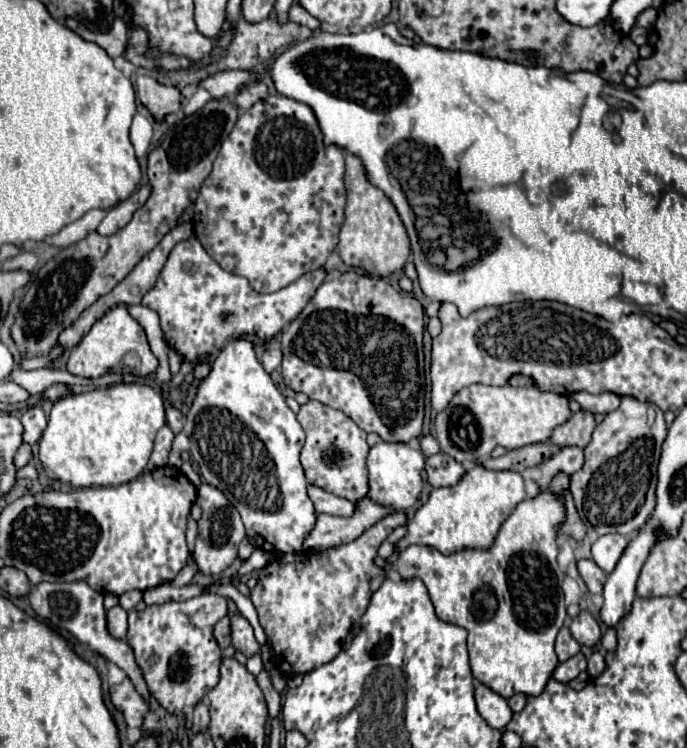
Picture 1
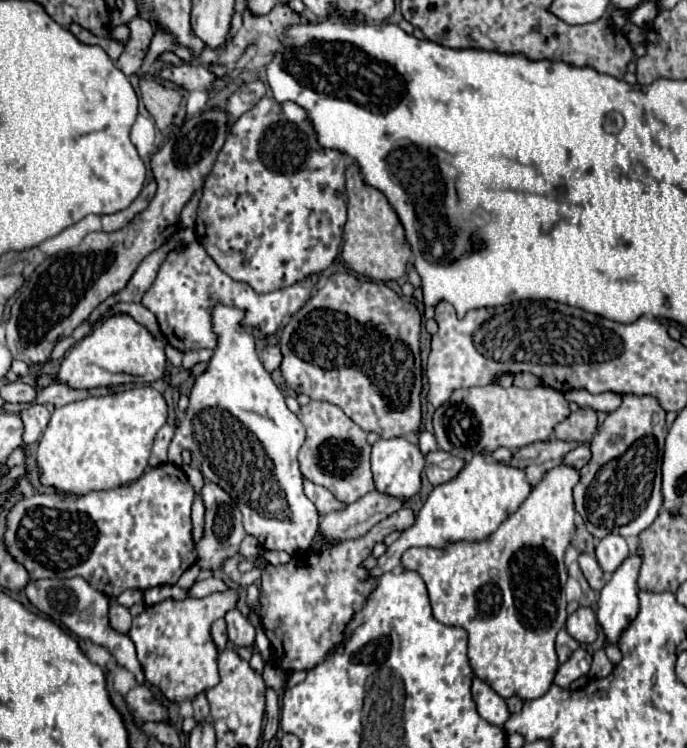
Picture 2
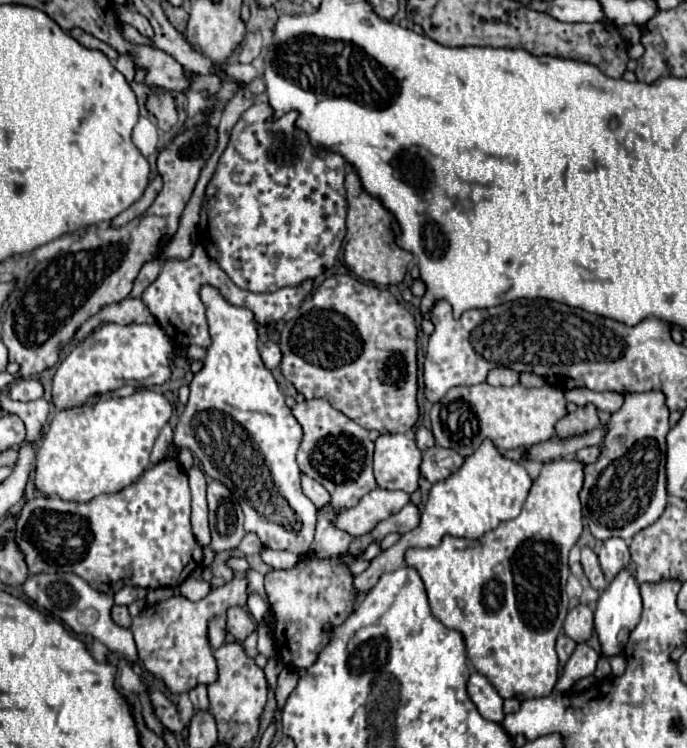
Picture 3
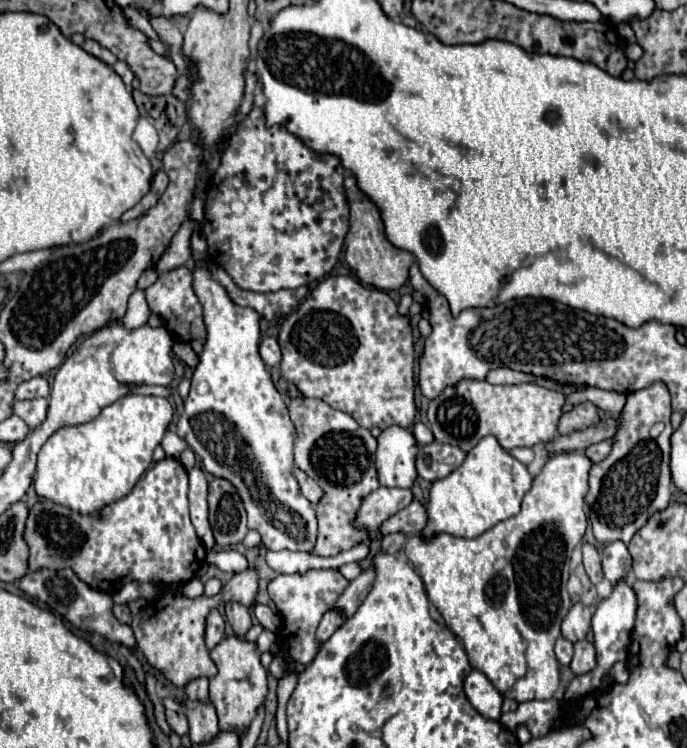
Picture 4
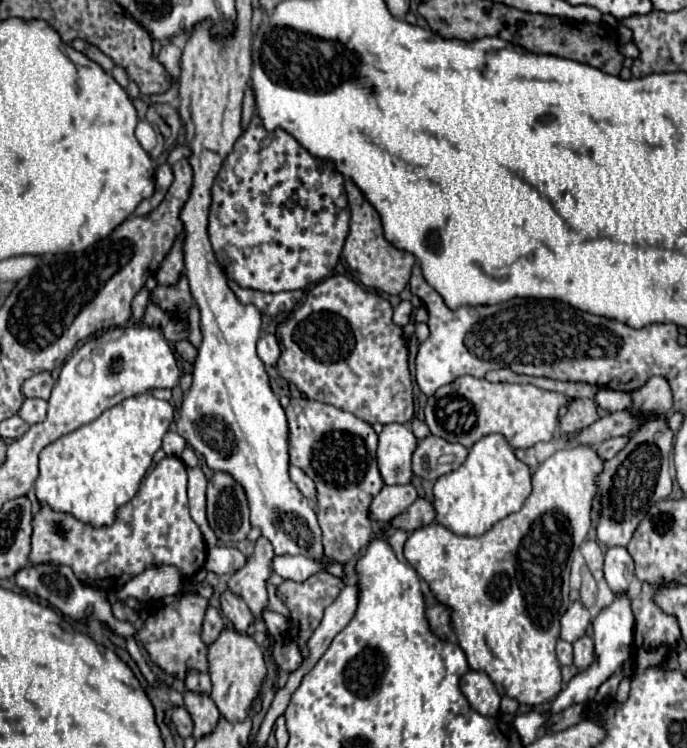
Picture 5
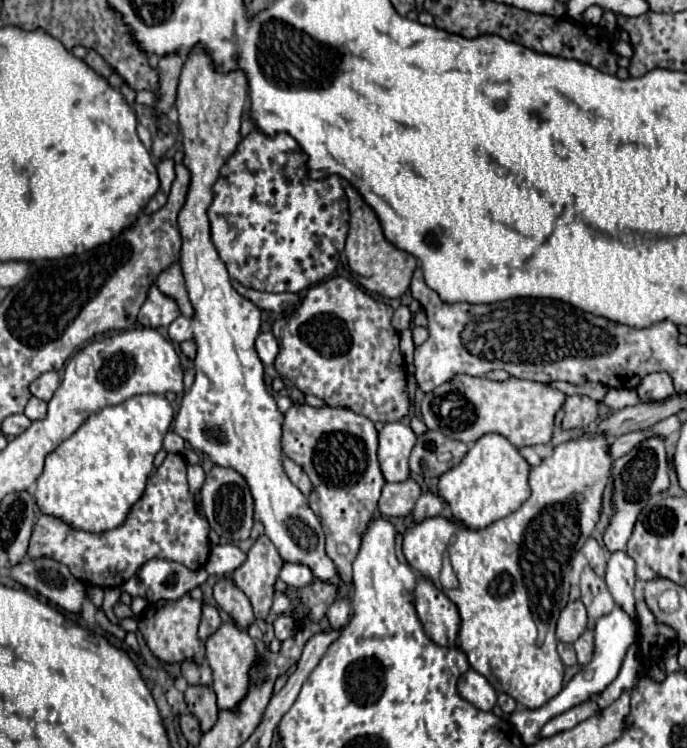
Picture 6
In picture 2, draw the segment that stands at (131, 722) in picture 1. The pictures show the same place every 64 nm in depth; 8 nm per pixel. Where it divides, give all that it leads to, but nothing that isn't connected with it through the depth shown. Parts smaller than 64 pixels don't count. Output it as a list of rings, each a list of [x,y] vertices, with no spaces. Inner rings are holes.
[[[148,686],[144,688],[130,688],[128,694],[124,696],[130,714],[134,716],[134,724],[142,728],[144,722],[160,722],[166,718],[166,710],[162,704],[154,700],[154,694],[150,692]]]

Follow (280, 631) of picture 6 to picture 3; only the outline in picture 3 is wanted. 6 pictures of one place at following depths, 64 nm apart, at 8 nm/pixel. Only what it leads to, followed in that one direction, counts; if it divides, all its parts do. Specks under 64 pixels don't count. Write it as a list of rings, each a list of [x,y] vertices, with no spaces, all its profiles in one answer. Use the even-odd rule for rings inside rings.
[[[250,592],[246,604],[248,604],[248,610],[250,610],[250,614],[254,616],[254,620],[258,624],[268,624],[268,620],[270,620],[270,608],[268,608],[268,604],[258,594]]]

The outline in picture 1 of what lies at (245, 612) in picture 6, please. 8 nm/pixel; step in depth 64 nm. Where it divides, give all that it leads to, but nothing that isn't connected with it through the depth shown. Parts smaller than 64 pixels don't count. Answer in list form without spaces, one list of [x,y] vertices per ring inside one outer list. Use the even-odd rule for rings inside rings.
[[[236,614],[236,616],[230,616],[230,622],[232,622],[232,646],[248,658],[258,654],[260,646],[254,638],[254,630],[248,624],[248,620],[242,618],[240,614]]]

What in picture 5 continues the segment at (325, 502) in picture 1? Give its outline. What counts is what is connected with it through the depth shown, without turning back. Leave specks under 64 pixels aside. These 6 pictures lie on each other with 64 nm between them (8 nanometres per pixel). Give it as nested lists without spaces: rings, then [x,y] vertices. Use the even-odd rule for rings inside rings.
[[[290,466],[290,478],[296,482],[296,486],[300,488],[300,492],[302,492],[308,500],[314,502],[314,498],[316,498],[316,486],[314,486],[312,478],[308,478],[308,476],[306,476],[300,468],[296,468],[296,466]]]

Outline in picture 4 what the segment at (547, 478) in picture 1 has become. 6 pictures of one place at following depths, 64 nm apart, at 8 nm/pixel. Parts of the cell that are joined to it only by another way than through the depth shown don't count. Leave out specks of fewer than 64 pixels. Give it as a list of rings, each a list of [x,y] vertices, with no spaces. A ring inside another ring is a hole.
[[[604,440],[604,442],[600,442],[600,444],[588,446],[588,448],[584,450],[584,454],[590,458],[590,462],[600,462],[600,460],[604,460],[604,456],[608,456],[610,448],[612,448],[612,440]]]

